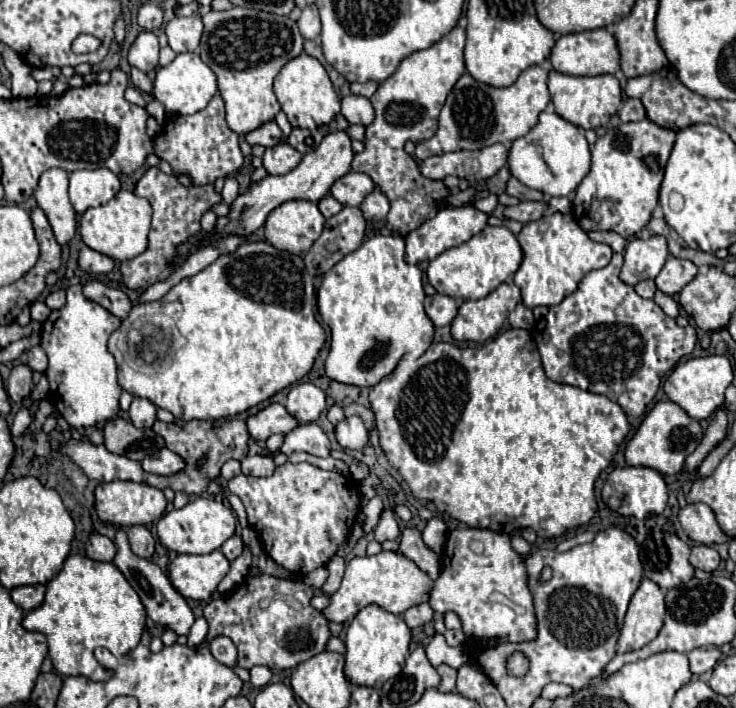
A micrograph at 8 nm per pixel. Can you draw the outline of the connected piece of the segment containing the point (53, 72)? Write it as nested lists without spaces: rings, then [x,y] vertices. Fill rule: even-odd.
[[[44,66],[44,68],[34,68],[34,70],[32,70],[32,76],[34,76],[38,82],[40,82],[40,80],[54,80],[58,74],[60,74],[60,70],[54,68],[54,66]]]

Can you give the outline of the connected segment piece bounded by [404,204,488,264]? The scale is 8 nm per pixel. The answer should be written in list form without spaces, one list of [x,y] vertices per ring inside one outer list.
[[[472,204],[460,206],[460,208],[444,208],[440,210],[434,218],[426,220],[420,228],[412,230],[404,240],[406,240],[406,250],[408,250],[408,264],[418,264],[424,260],[434,260],[438,254],[442,254],[444,250],[458,246],[466,240],[470,240],[474,234],[478,234],[484,226],[486,226],[488,216],[480,210],[476,210]]]

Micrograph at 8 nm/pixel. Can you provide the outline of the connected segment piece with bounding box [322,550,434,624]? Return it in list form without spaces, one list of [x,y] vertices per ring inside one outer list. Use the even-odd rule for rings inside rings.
[[[382,550],[376,556],[354,556],[348,560],[342,584],[330,596],[330,604],[322,610],[322,614],[328,618],[328,622],[340,624],[352,620],[354,614],[358,614],[358,610],[368,604],[376,604],[392,614],[402,614],[402,610],[408,610],[418,602],[426,602],[430,586],[434,586],[434,582],[426,578],[426,574],[422,574],[422,570],[400,552]]]

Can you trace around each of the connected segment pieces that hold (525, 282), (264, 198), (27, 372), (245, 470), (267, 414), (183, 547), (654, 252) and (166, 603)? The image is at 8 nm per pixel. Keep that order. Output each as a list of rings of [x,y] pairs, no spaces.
[[[544,214],[540,220],[526,222],[516,238],[524,256],[514,274],[514,284],[522,290],[522,302],[526,308],[556,306],[566,294],[570,294],[570,290],[578,288],[582,274],[606,266],[612,258],[612,248],[590,240],[572,214]]]
[[[336,130],[336,132],[330,132],[328,136],[324,136],[324,140],[320,142],[318,148],[314,148],[312,152],[306,152],[302,162],[290,170],[288,174],[284,176],[266,176],[262,178],[260,182],[250,182],[248,190],[238,194],[238,198],[230,204],[230,212],[226,216],[218,216],[216,220],[216,232],[214,234],[206,234],[202,240],[200,240],[200,248],[206,248],[208,244],[220,240],[220,238],[226,238],[230,234],[236,234],[236,236],[250,236],[254,234],[266,220],[266,216],[280,204],[288,202],[288,200],[310,200],[310,202],[318,202],[320,198],[324,198],[328,192],[330,192],[330,186],[342,178],[346,172],[350,172],[350,162],[352,162],[352,146],[350,146],[352,138],[342,132],[342,130]]]
[[[20,364],[16,368],[12,368],[12,374],[8,378],[8,396],[20,404],[24,396],[30,394],[32,390],[32,370],[26,364]]]
[[[254,454],[254,456],[246,456],[242,460],[242,474],[248,476],[270,476],[276,470],[272,456],[266,454]]]
[[[270,404],[260,412],[248,416],[246,426],[248,426],[248,434],[254,440],[268,440],[272,434],[278,432],[288,434],[298,426],[298,422],[294,422],[294,418],[286,414],[286,408],[282,404]]]
[[[200,496],[196,500],[190,500],[180,510],[170,510],[164,514],[158,522],[158,536],[160,542],[178,554],[210,554],[230,538],[230,534],[236,532],[236,514],[232,508],[228,508],[220,498],[214,496]]]
[[[650,236],[648,240],[634,238],[624,250],[624,266],[620,278],[630,286],[646,278],[656,278],[666,258],[668,246],[664,236]]]
[[[118,530],[116,534],[116,558],[114,558],[114,564],[120,568],[120,572],[126,576],[126,580],[130,582],[130,586],[136,590],[136,594],[140,596],[142,604],[144,604],[144,610],[146,614],[166,626],[166,628],[172,628],[176,634],[182,634],[182,636],[188,636],[190,632],[190,626],[194,624],[194,614],[186,602],[186,598],[172,586],[172,582],[168,580],[168,576],[150,560],[144,560],[144,558],[138,558],[136,554],[132,554],[130,546],[128,546],[128,538],[126,538],[126,532],[124,530]]]

